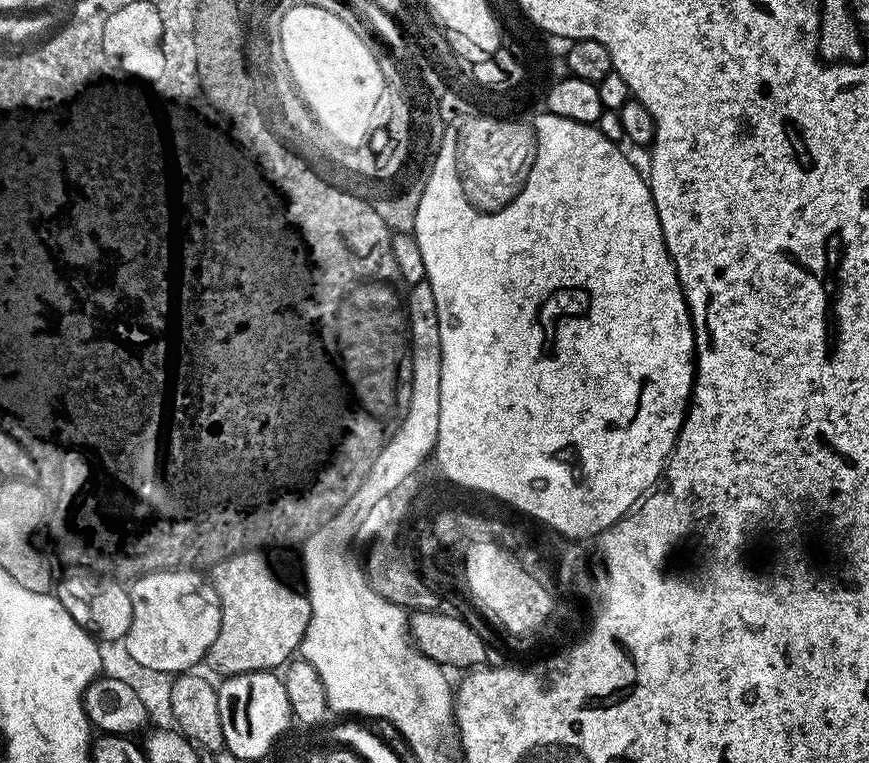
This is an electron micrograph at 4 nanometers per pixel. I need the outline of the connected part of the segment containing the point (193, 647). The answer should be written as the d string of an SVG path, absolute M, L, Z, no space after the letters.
M169 570L131 581L132 621L123 641L141 666L173 670L185 664L185 669L192 670L207 657L214 638L218 638L220 599L211 583L200 576L196 570Z

